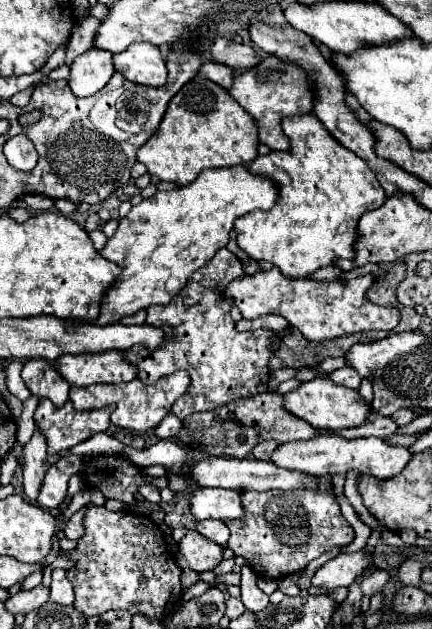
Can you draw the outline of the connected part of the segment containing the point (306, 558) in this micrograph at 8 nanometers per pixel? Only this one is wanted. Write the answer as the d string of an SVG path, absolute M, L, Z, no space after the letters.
M331 476L320 477L319 491L311 490L267 490L267 492L241 492L241 500L245 506L245 516L241 520L229 520L227 526L231 530L229 538L229 548L237 554L243 556L249 566L253 566L255 574L261 578L271 578L271 580L281 580L287 574L303 570L311 560L317 556L329 552L333 546L347 546L353 542L355 532L349 526L349 522L343 518L339 502L331 498L330 487Z

